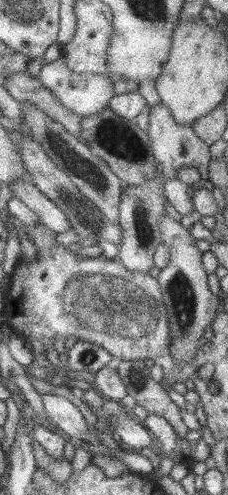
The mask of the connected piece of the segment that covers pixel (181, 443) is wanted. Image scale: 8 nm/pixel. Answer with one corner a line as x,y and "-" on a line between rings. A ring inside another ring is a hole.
149,414
143,425
158,444
159,455
174,458
175,464
187,465
189,471
195,462
205,461
210,456
211,449
207,444
200,442
192,449
187,439
179,438
173,427
157,414

